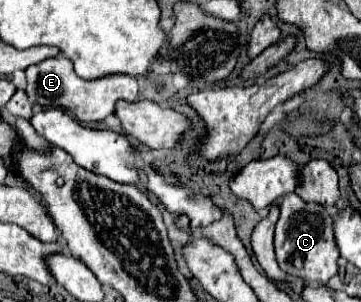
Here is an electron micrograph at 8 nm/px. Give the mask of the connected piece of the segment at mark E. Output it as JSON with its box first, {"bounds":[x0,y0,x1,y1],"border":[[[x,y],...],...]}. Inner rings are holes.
{"bounds":[25,55,139,121],"border":[[[63,55],[49,57],[41,63],[35,63],[35,65],[27,67],[25,75],[27,75],[25,93],[31,101],[35,101],[35,105],[69,109],[79,121],[101,121],[101,119],[105,119],[107,115],[113,113],[117,99],[135,101],[137,93],[139,93],[137,77],[123,75],[123,73],[113,73],[113,75],[107,75],[107,77],[85,81],[85,79],[75,75],[71,61]]]}

